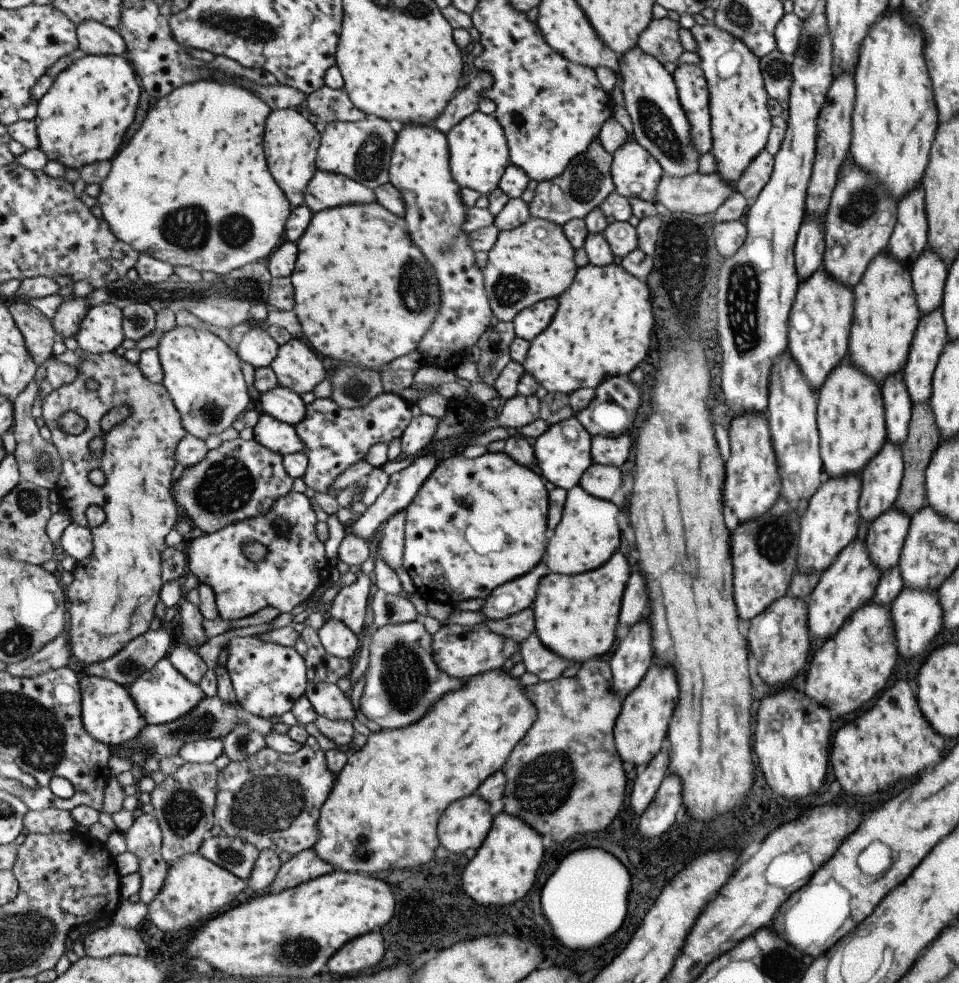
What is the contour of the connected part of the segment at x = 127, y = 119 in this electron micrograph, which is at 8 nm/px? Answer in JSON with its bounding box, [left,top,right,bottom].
[38,55,141,170]

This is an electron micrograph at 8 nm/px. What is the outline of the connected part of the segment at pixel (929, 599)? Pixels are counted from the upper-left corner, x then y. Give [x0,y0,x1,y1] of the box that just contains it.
[889,586,943,658]

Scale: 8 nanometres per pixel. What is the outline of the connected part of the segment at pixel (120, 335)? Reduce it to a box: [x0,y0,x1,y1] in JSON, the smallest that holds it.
[76,304,126,355]

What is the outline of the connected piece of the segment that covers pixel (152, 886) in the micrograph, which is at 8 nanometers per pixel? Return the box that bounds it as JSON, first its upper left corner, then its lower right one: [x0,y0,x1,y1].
[126,812,170,904]

